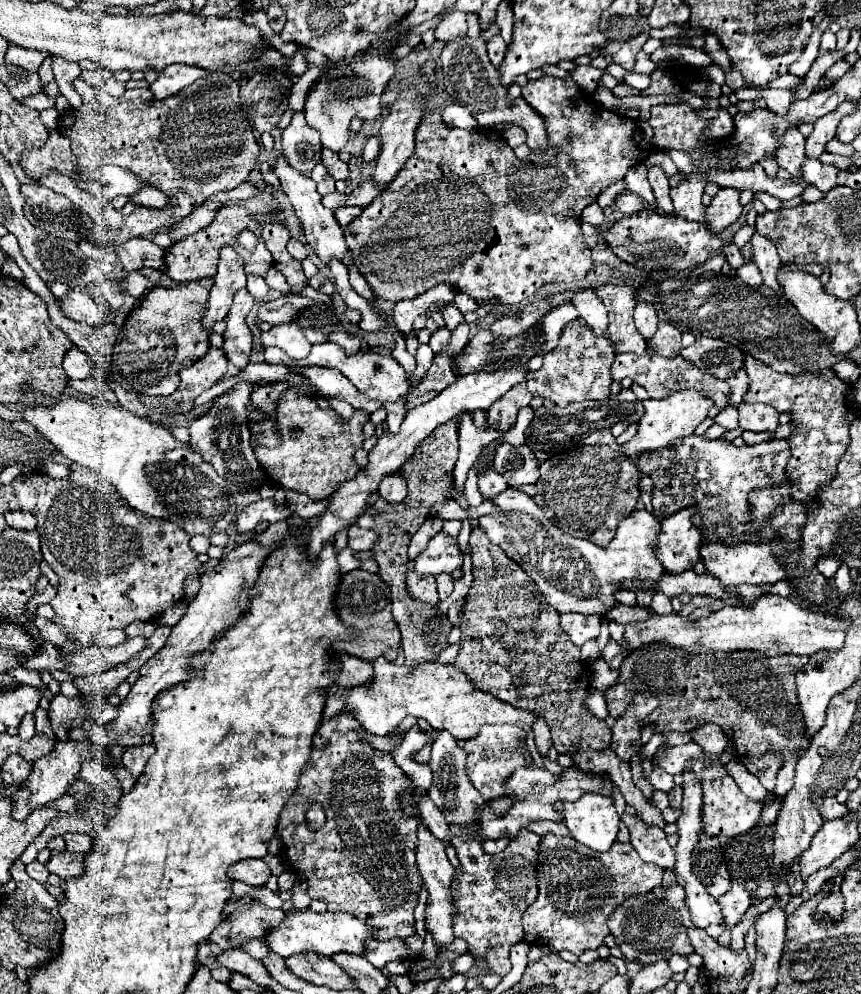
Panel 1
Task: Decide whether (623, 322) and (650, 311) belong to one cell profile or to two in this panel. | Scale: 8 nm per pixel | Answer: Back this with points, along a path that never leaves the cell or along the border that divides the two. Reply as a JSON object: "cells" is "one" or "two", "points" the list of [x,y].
{"cells":"two","points":[[638,300],[633,315],[634,322],[636,328],[638,329],[638,332],[640,332],[643,338],[647,341]]}

